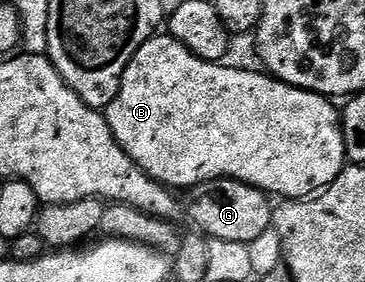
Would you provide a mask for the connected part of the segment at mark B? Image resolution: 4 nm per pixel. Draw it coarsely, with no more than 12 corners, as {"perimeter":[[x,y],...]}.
{"perimeter":[[156,34],[105,115],[168,189],[298,200],[345,167],[332,101]]}

